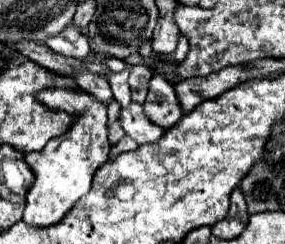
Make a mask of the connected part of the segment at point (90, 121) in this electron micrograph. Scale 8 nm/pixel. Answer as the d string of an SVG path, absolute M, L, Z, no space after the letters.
M53 89L39 93L39 99L51 109L79 115L75 119L75 125L67 133L51 139L51 143L47 143L47 147L43 147L41 151L25 153L29 167L35 171L35 183L27 193L23 221L33 227L51 227L61 223L67 211L71 211L71 207L89 193L93 175L101 167L101 163L107 161L111 145L107 139L107 107L93 95L83 91L77 93L69 89Z

